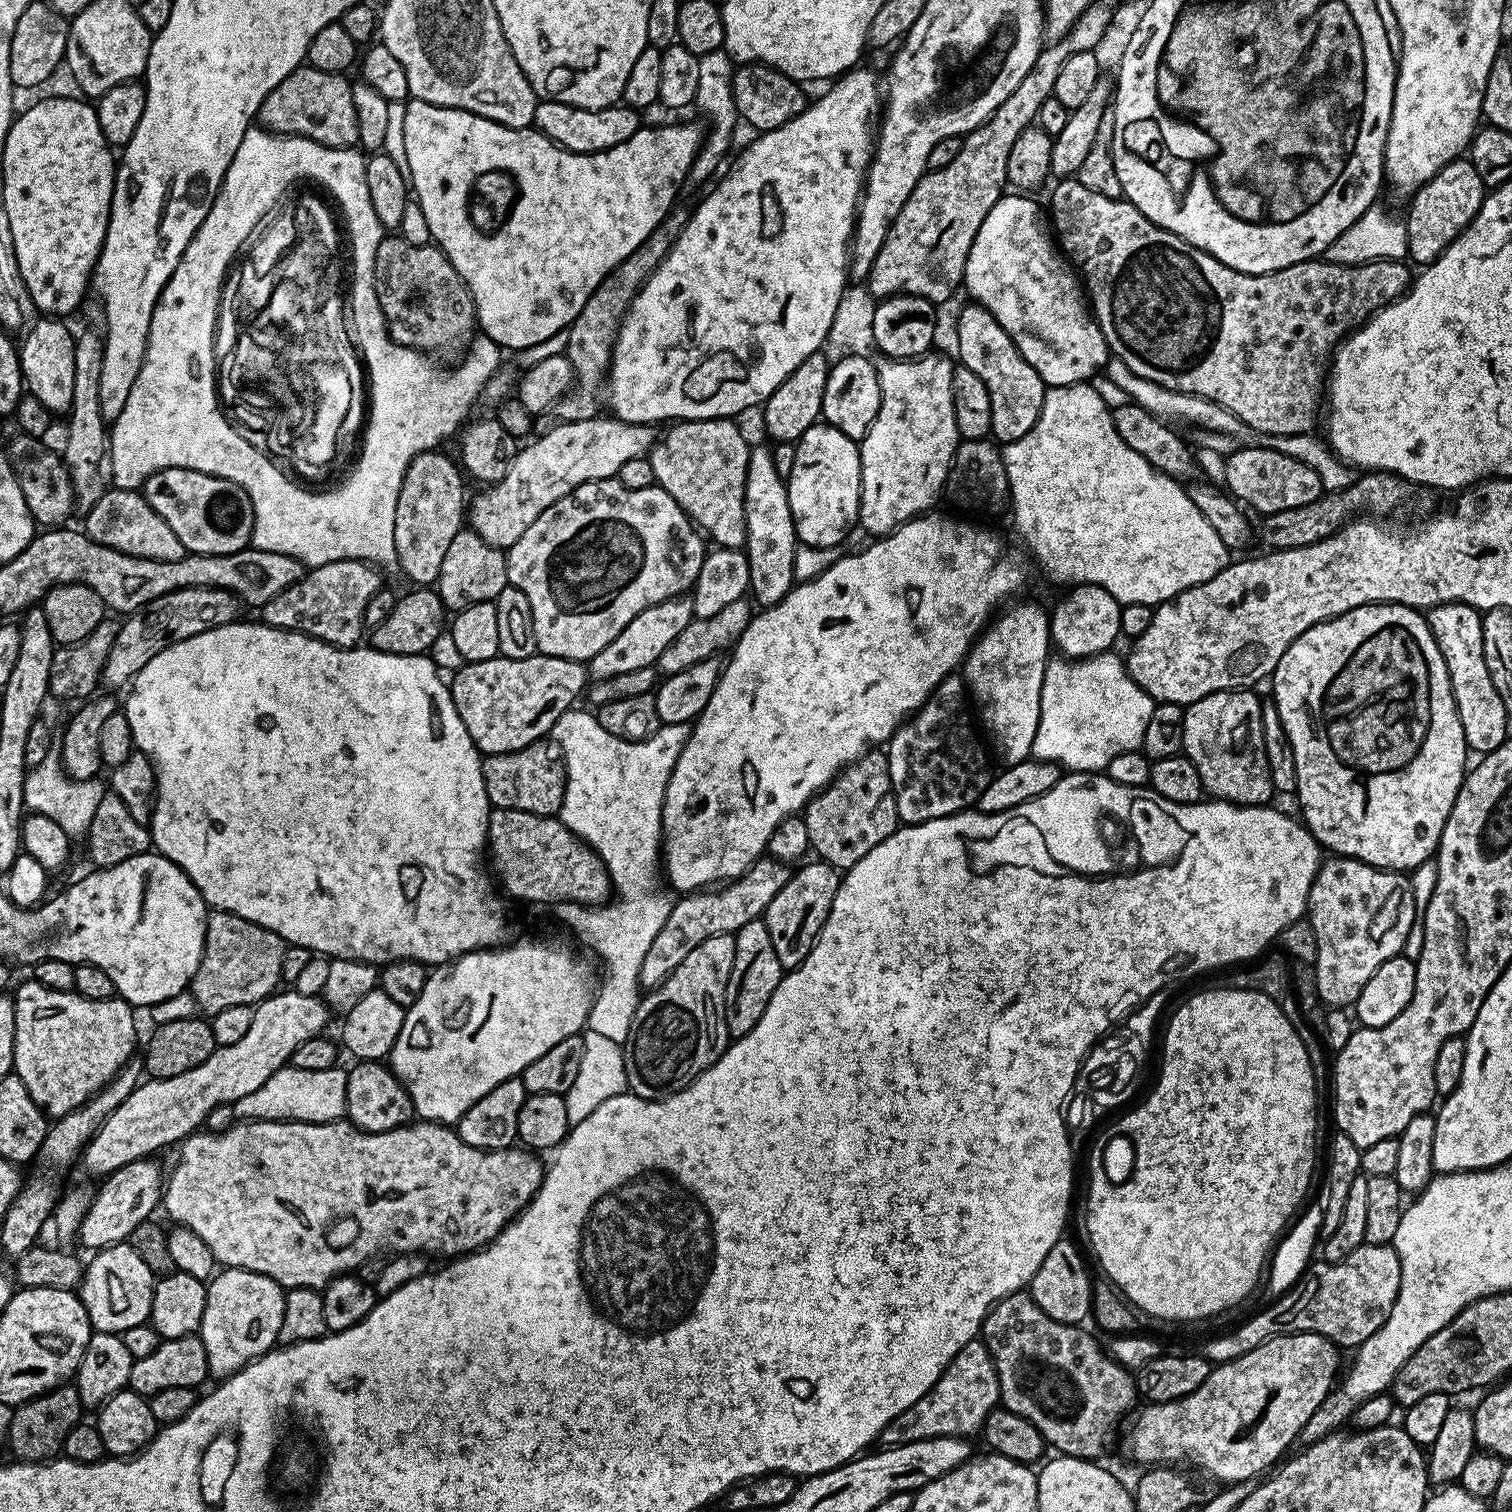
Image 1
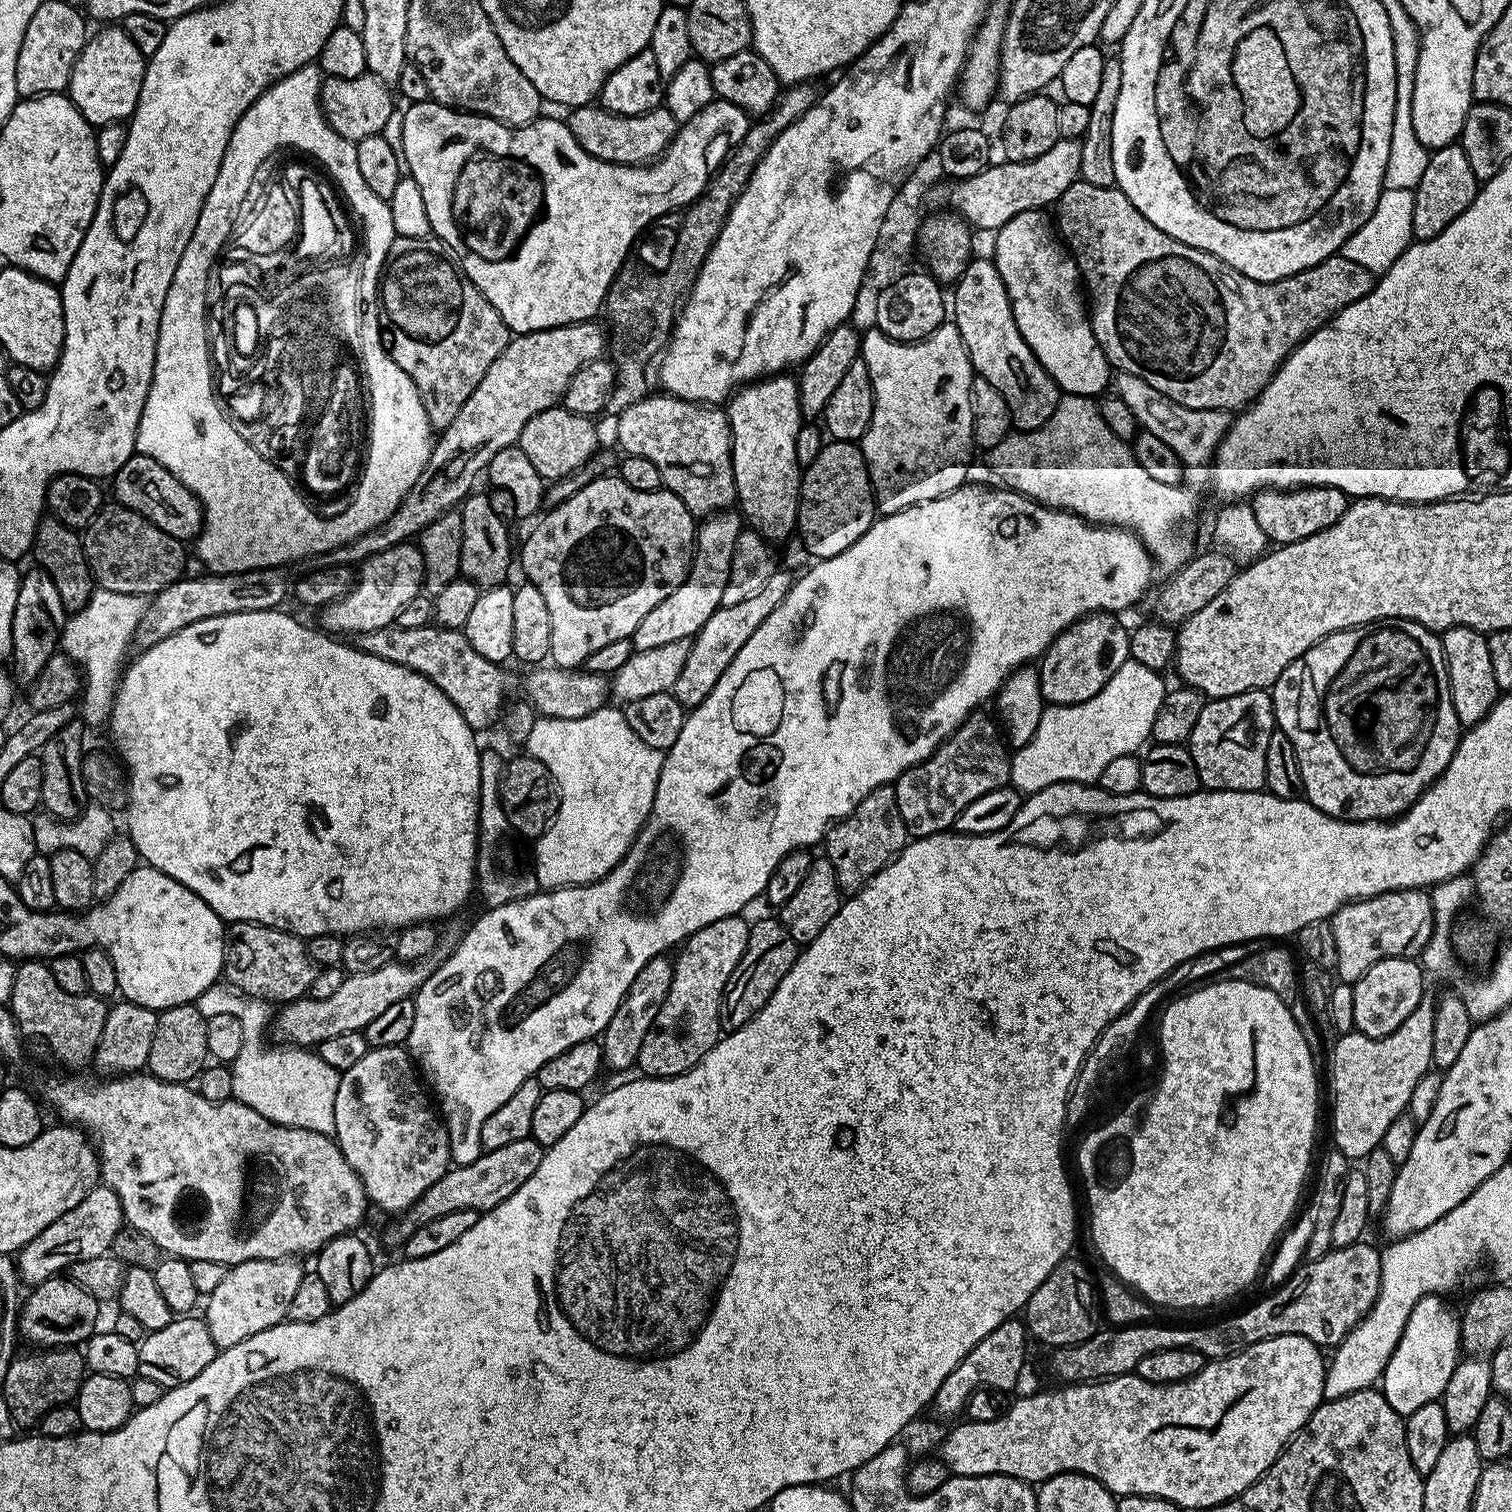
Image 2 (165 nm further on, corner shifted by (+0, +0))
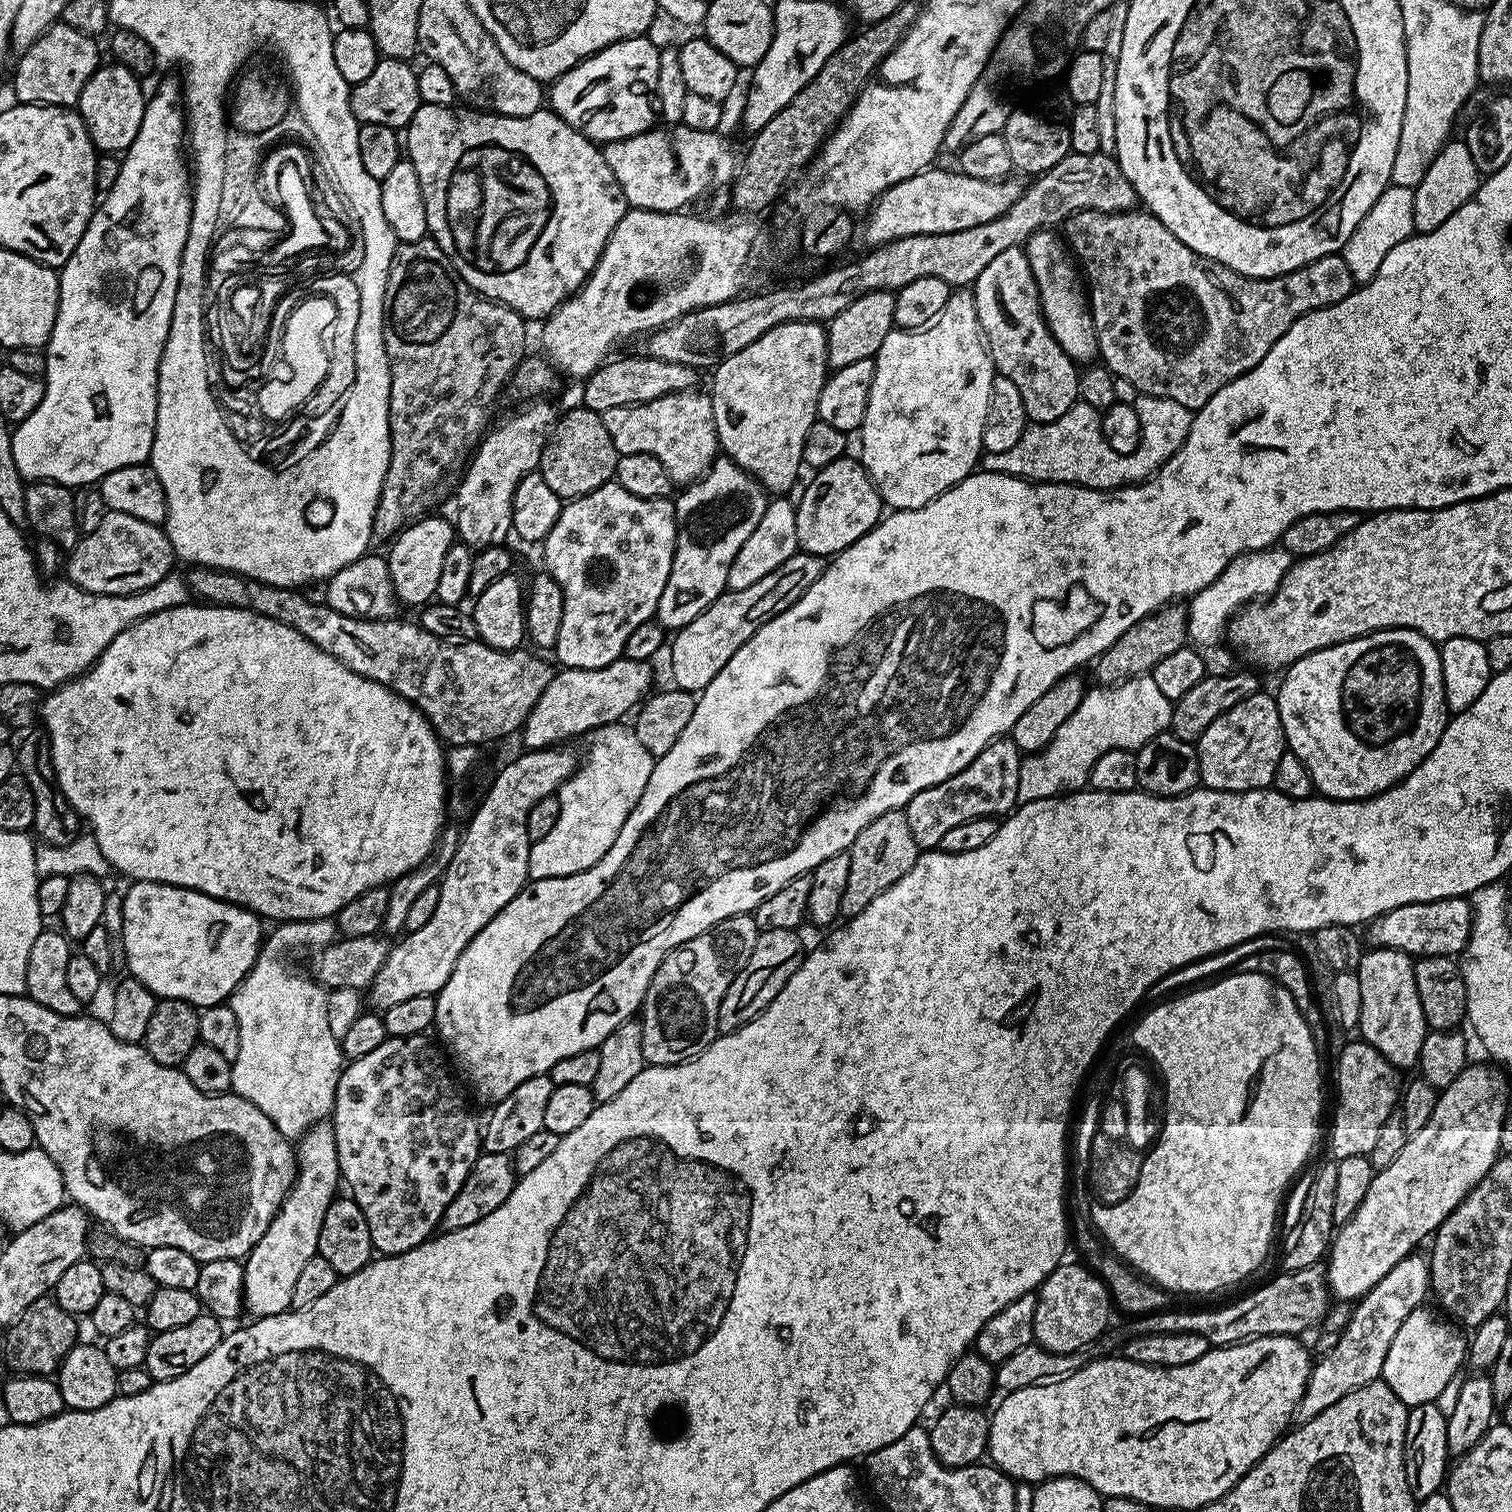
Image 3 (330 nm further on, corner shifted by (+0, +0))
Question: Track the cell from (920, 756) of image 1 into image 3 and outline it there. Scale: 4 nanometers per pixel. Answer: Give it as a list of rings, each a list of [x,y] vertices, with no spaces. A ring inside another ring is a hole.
[[[1012,739],[992,740],[984,747],[982,754],[966,766],[966,770],[946,778],[946,782],[938,782],[938,786],[930,786],[914,794],[903,811],[910,822],[910,834],[914,834],[917,849],[935,849],[942,842],[942,837],[953,826],[962,826],[962,822],[983,816],[1000,818],[1011,813],[1017,807],[1021,759],[1020,747]]]

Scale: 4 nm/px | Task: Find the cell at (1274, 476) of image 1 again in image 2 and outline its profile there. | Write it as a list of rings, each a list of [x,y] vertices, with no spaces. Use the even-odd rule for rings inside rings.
[[[1318,486],[1317,488],[1266,488],[1251,497],[1252,513],[1258,518],[1258,526],[1262,526],[1262,534],[1266,534],[1273,545],[1279,546],[1290,542],[1302,542],[1302,538],[1310,538],[1310,534],[1318,534],[1318,530],[1326,530],[1326,526],[1334,526],[1342,514],[1346,514],[1350,498],[1342,490]]]

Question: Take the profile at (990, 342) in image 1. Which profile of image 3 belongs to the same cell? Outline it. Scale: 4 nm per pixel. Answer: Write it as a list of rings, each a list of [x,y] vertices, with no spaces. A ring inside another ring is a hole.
[[[1023,247],[1002,250],[1002,254],[996,255],[986,270],[978,274],[970,291],[978,314],[980,334],[988,345],[992,363],[999,375],[1010,378],[1010,382],[1018,386],[1029,421],[1049,424],[1062,418],[1066,410],[1078,403],[1080,372],[1077,361],[1071,360],[1066,350],[1058,346],[1044,320],[1038,286]]]

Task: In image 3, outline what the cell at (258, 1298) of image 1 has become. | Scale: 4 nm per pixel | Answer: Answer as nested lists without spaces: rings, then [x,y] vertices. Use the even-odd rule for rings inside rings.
[[[321,1122],[308,1129],[295,1145],[296,1180],[282,1202],[278,1214],[270,1222],[266,1234],[243,1261],[243,1307],[249,1317],[277,1316],[292,1308],[294,1285],[310,1258],[318,1255],[318,1234],[322,1234],[322,1218],[333,1200],[342,1177],[338,1166],[338,1150],[331,1123]]]

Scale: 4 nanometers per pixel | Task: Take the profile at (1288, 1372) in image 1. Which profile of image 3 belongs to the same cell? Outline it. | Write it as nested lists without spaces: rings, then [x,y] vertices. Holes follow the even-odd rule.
[[[1257,1336],[1255,1340],[1243,1340],[1241,1344],[1209,1347],[1198,1362],[1190,1362],[1190,1366],[1146,1366],[1138,1362],[1130,1362],[1123,1355],[1108,1356],[1105,1360],[1089,1359],[1084,1367],[1079,1368],[1070,1378],[1062,1378],[1062,1382],[1035,1384],[1026,1386],[1026,1390],[1014,1390],[1003,1397],[1004,1401],[991,1413],[988,1421],[987,1459],[1001,1472],[1012,1477],[1016,1482],[1043,1482],[1054,1476],[1076,1476],[1084,1480],[1101,1497],[1121,1496],[1142,1502],[1152,1508],[1192,1508],[1199,1510],[1203,1504],[1222,1498],[1241,1480],[1257,1462],[1269,1452],[1277,1440],[1289,1431],[1296,1415],[1296,1407],[1308,1389],[1308,1379],[1312,1373],[1313,1357],[1308,1357],[1301,1341],[1294,1336]]]

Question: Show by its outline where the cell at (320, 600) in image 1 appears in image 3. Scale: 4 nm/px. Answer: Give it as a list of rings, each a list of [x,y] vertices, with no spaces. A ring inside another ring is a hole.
[[[425,515],[407,525],[391,541],[392,549],[386,552],[390,582],[401,605],[423,606],[435,597],[438,578],[442,578],[442,561],[446,558],[446,550],[450,550],[450,546],[457,539],[456,529],[451,519],[443,520],[440,516],[432,515]]]

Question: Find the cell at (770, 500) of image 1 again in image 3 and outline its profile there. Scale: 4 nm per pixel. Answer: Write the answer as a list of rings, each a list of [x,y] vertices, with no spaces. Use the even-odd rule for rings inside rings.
[[[815,320],[786,322],[782,326],[774,326],[774,330],[766,330],[766,334],[762,334],[758,342],[750,342],[746,350],[730,354],[730,358],[716,365],[711,373],[714,426],[723,455],[749,472],[769,494],[788,494],[800,476],[800,468],[804,464],[802,446],[806,443],[810,426],[814,426],[818,419],[818,398],[822,394],[824,381],[830,375],[827,337],[825,325]]]

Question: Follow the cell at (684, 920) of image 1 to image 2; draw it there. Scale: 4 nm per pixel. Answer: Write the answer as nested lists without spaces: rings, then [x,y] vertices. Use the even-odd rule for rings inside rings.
[[[664,954],[655,956],[650,958],[650,962],[646,962],[646,966],[642,966],[642,970],[638,970],[638,974],[634,978],[634,982],[630,982],[630,990],[624,995],[624,1000],[618,1006],[614,1018],[610,1018],[610,1022],[604,1028],[602,1047],[604,1063],[609,1069],[611,1067],[628,1068],[636,1064],[638,1050],[642,1050],[642,1041],[646,1039],[646,1034],[650,1030],[654,1018],[658,1018],[658,1010],[662,1010],[662,1002],[670,990],[673,961],[667,960],[668,958]]]

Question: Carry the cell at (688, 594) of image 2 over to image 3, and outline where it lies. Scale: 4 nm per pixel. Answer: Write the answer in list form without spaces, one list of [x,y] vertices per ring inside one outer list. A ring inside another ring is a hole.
[[[717,458],[712,467],[690,485],[683,489],[680,497],[675,497],[676,505],[676,549],[674,562],[670,566],[670,578],[666,578],[666,590],[662,590],[662,598],[658,598],[656,623],[666,630],[679,630],[698,614],[702,614],[728,587],[730,562],[734,562],[734,554],[742,550],[742,542],[750,538],[754,526],[762,522],[762,514],[766,514],[769,493],[760,487],[760,483],[746,470],[742,470],[730,459]]]

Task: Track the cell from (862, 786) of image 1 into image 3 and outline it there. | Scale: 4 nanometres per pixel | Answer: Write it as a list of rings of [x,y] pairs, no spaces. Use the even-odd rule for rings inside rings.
[[[895,808],[870,822],[858,838],[854,838],[850,854],[850,875],[846,881],[846,891],[842,893],[842,906],[840,907],[841,917],[847,918],[862,914],[882,890],[894,886],[910,866],[914,866],[918,849],[914,842],[914,834],[910,834],[910,822],[903,810]]]

